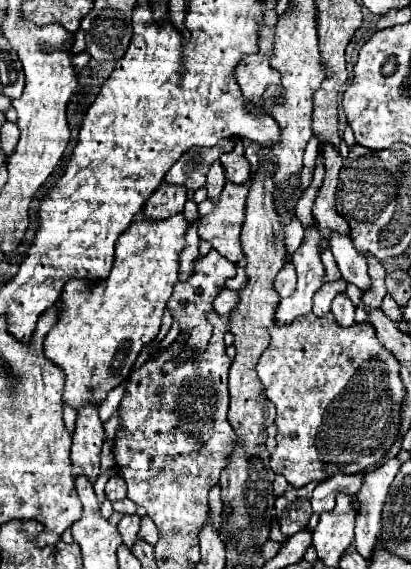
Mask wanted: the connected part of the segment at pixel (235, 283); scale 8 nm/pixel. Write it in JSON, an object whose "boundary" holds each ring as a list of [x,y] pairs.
{"boundary":[[[238,266],[238,272],[236,272],[236,276],[234,276],[234,278],[230,278],[230,280],[226,282],[226,288],[242,290],[242,286],[246,286],[246,284],[248,284],[248,276],[246,276],[246,270],[244,270],[244,266]]]}

